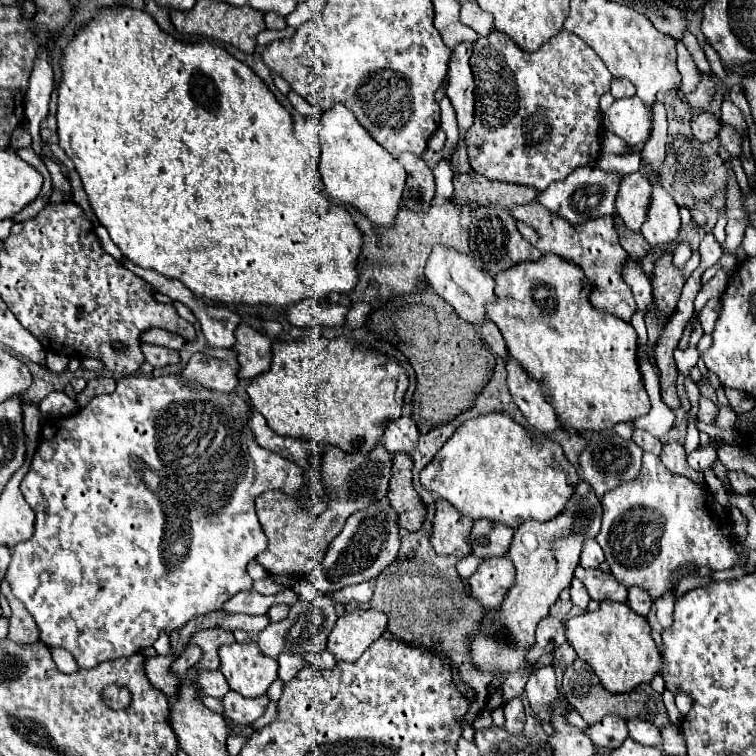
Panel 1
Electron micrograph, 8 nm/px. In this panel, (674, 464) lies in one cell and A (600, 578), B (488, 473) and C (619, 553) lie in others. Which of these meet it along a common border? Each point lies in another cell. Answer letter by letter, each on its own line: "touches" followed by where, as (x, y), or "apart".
A: apart
B: apart
C: touches (678, 473)

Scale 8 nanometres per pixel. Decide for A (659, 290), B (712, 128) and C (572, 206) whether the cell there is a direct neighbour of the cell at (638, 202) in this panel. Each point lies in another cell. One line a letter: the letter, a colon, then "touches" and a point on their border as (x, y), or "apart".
A: apart
B: apart
C: touches (616, 194)

